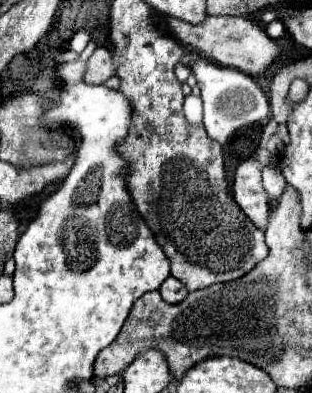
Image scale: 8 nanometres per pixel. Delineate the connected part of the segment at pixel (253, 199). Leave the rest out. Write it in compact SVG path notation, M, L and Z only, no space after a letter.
M262 148L236 168L232 184L234 200L248 214L248 218L262 230L268 226L270 214L270 204L262 188L262 170L270 166L270 160L272 154Z

